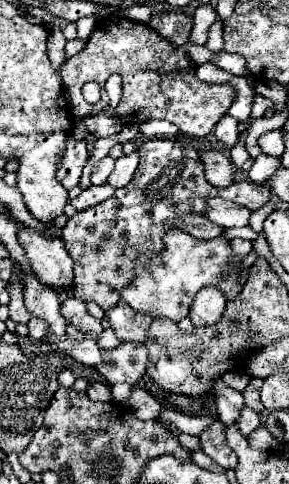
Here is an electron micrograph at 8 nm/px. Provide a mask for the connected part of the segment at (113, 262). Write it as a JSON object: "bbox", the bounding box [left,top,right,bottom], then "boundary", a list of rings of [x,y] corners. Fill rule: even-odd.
{"bbox":[61,140,271,310],"boundary":[[[149,140],[141,144],[139,156],[141,160],[131,182],[115,190],[105,202],[71,216],[61,236],[75,262],[75,298],[83,302],[93,300],[103,310],[113,308],[119,302],[119,292],[135,278],[133,260],[141,252],[157,254],[163,250],[161,238],[167,232],[163,222],[179,218],[181,214],[205,214],[209,196],[221,196],[249,210],[259,210],[271,198],[267,184],[251,180],[239,180],[233,186],[213,190],[205,182],[200,152],[179,140]]]}

